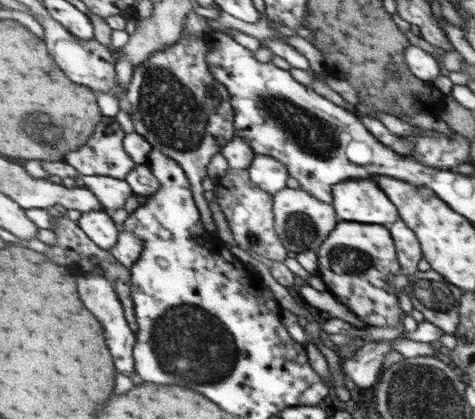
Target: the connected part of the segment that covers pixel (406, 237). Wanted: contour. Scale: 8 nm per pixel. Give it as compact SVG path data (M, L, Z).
M404 220L395 222L394 225L389 226L389 229L395 239L395 247L402 266L400 273L410 279L416 277L414 272L420 272L418 271L418 262L422 258L425 259L416 232Z

